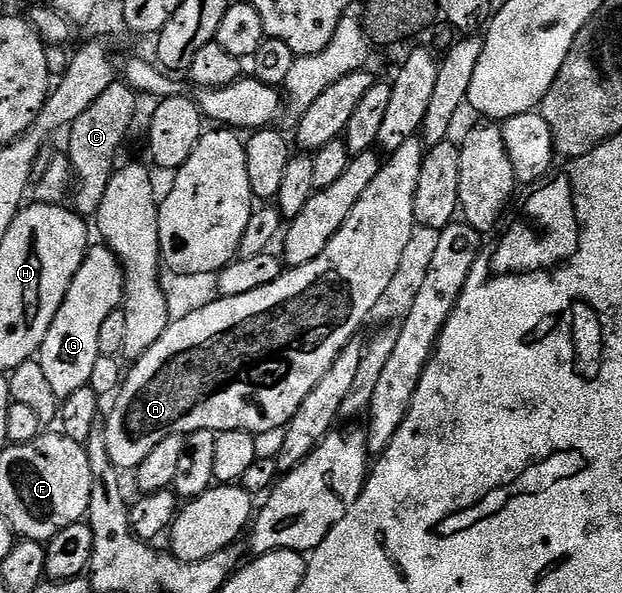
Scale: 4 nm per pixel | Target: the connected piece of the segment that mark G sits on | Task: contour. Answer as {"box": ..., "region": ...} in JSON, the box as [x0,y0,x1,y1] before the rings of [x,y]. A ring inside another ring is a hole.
{"box":[40,245,126,400],"region":[[[91,245],[86,252],[84,264],[80,264],[80,272],[76,272],[76,276],[64,296],[64,304],[60,304],[60,312],[56,312],[56,316],[48,328],[48,336],[44,336],[42,341],[40,361],[44,368],[44,377],[52,384],[52,392],[56,392],[56,396],[60,400],[65,400],[68,396],[72,396],[72,392],[90,385],[92,368],[100,354],[100,328],[104,324],[105,318],[113,310],[119,309],[123,305],[125,292],[126,273],[122,271],[121,260],[107,245]]]}

